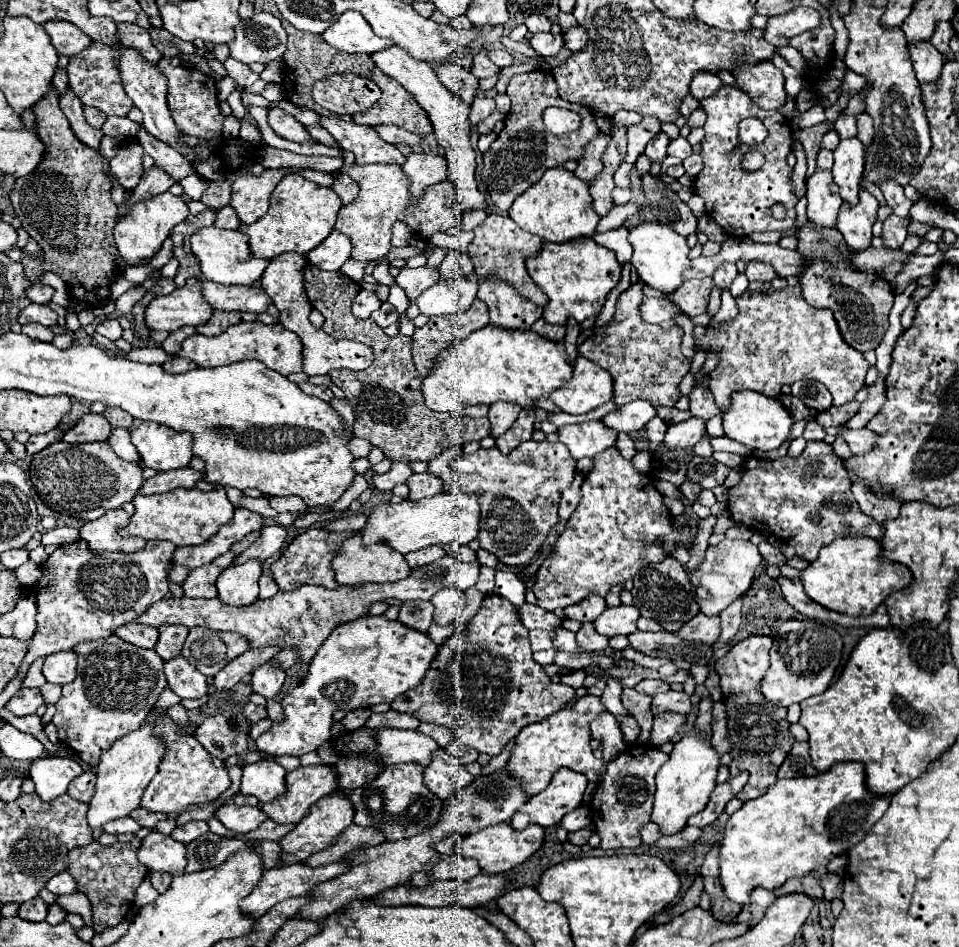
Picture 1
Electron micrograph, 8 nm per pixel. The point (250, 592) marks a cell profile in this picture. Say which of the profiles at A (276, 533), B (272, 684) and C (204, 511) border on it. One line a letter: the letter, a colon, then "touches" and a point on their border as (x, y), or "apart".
A: touches (248, 559)
B: apart
C: apart

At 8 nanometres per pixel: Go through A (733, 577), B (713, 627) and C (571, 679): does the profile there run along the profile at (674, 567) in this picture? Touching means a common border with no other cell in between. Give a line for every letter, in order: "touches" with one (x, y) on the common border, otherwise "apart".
A: touches (693, 593)
B: touches (687, 622)
C: apart

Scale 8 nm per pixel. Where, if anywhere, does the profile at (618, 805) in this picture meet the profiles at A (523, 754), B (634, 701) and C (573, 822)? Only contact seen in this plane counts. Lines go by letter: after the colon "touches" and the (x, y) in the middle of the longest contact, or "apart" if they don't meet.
A: touches (604, 772)
B: touches (638, 746)
C: touches (591, 815)

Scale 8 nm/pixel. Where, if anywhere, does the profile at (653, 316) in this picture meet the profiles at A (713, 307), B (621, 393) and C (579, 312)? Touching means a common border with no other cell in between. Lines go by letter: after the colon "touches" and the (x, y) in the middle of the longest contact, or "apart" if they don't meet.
A: apart
B: touches (643, 316)
C: apart

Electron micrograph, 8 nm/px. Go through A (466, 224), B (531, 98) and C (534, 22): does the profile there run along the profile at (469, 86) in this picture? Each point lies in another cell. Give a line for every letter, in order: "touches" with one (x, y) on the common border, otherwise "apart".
A: apart
B: apart
C: apart

